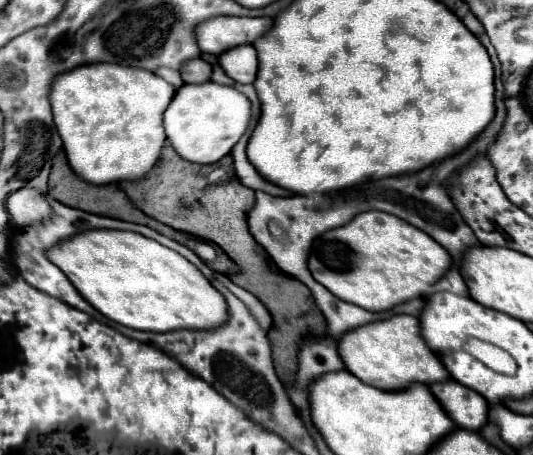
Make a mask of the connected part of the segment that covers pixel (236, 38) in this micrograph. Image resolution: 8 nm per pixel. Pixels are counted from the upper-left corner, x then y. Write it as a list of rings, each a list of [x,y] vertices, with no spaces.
[[[217,16],[201,26],[197,26],[197,44],[201,52],[223,54],[233,46],[253,44],[257,38],[269,32],[273,26],[271,18],[235,18],[235,16]]]

